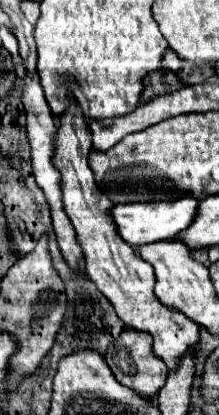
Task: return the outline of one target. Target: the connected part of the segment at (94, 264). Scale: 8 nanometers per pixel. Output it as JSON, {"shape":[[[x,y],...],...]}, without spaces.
{"shape":[[[71,104],[69,112],[65,112],[57,122],[59,122],[57,150],[53,162],[57,170],[61,170],[63,174],[61,190],[63,190],[65,212],[77,230],[77,240],[81,242],[85,254],[85,272],[95,282],[95,286],[109,298],[109,302],[113,304],[117,316],[125,322],[125,326],[149,332],[153,336],[153,352],[173,372],[179,368],[181,358],[199,344],[199,326],[195,322],[189,322],[183,314],[169,310],[167,306],[161,306],[161,302],[153,294],[155,286],[153,266],[145,262],[141,256],[137,256],[133,246],[123,242],[121,236],[117,234],[115,224],[109,216],[109,208],[113,206],[113,202],[105,198],[105,194],[97,188],[93,172],[87,164],[91,146],[89,146],[89,130],[85,130],[85,118],[81,114],[81,108]]]}

